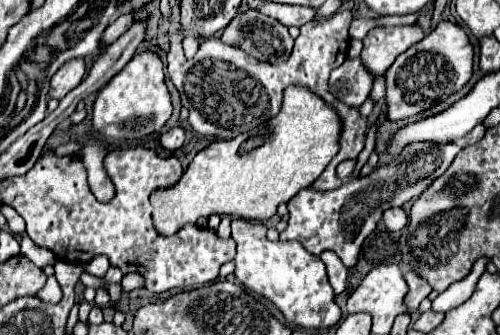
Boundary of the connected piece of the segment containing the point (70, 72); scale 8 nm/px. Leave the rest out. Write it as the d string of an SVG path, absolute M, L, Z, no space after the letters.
M76 58L60 66L60 70L50 80L50 98L56 98L56 100L64 98L70 90L74 90L80 84L84 74L86 74L86 68L82 58Z

